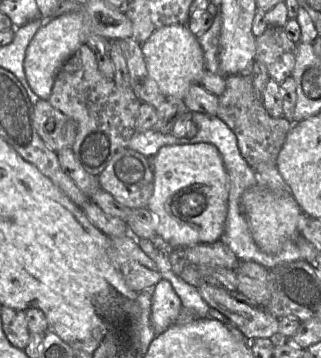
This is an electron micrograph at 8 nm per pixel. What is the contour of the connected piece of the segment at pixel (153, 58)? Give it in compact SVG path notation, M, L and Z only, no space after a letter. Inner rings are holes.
M168 25L156 30L142 44L148 73L166 97L184 99L192 84L199 84L206 69L204 52L187 25Z

